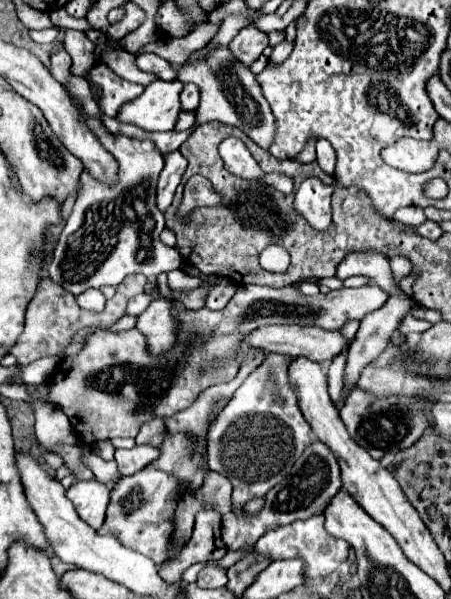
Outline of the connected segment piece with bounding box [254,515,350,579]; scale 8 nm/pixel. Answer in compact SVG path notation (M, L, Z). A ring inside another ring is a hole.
M324 515L310 517L308 521L304 521L304 525L286 525L286 527L268 531L264 537L260 537L260 541L254 547L254 551L270 555L274 561L276 559L296 559L296 557L304 559L306 561L304 573L306 573L308 579L312 579L312 577L326 577L332 571L336 571L338 565L346 561L348 549L350 549L348 541L332 537L324 529Z

